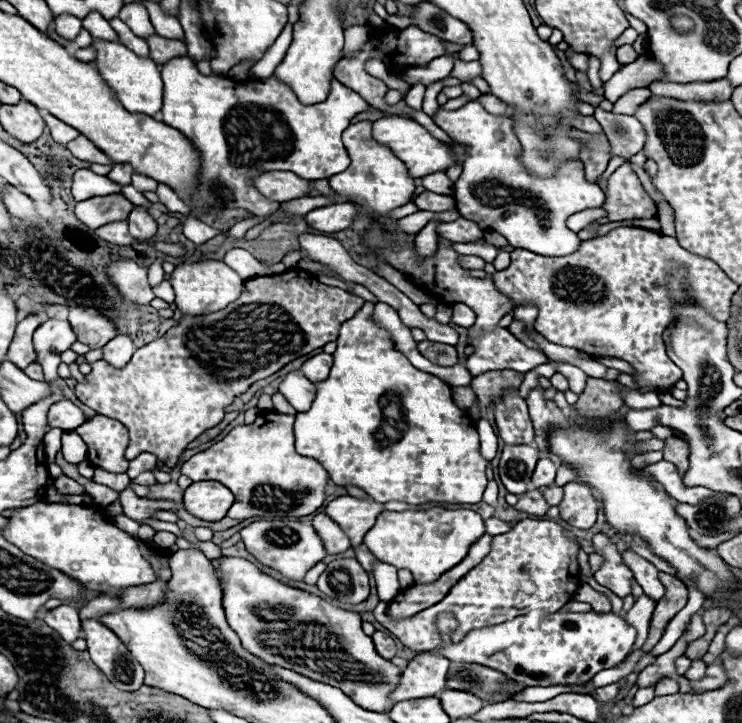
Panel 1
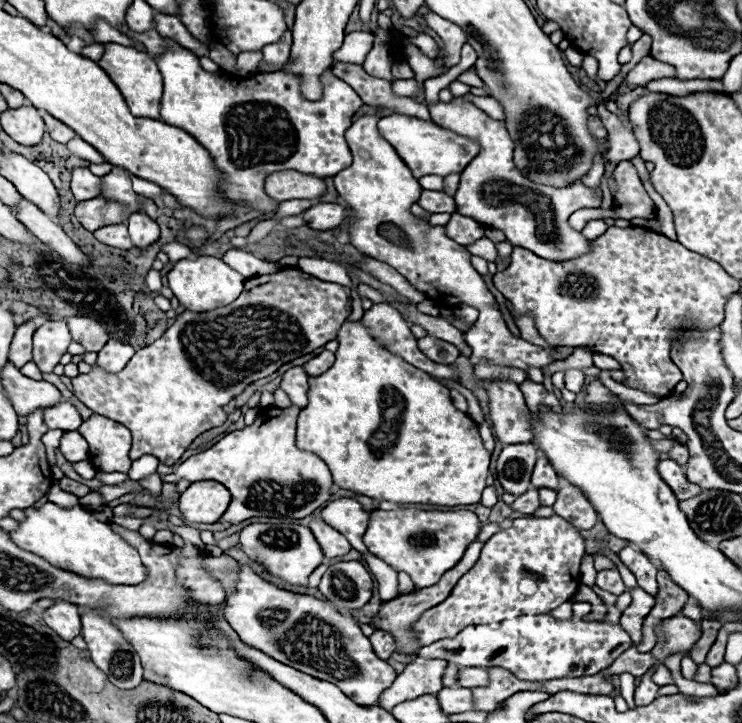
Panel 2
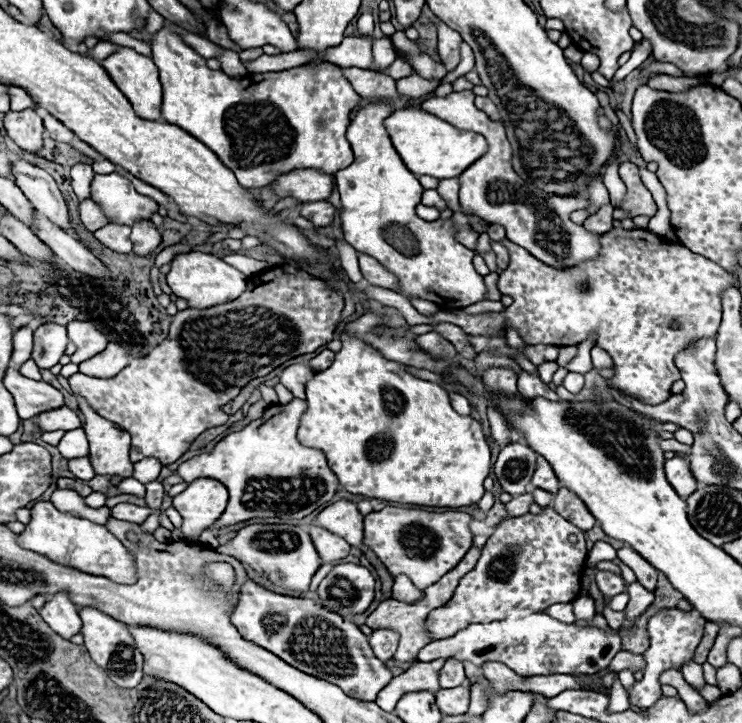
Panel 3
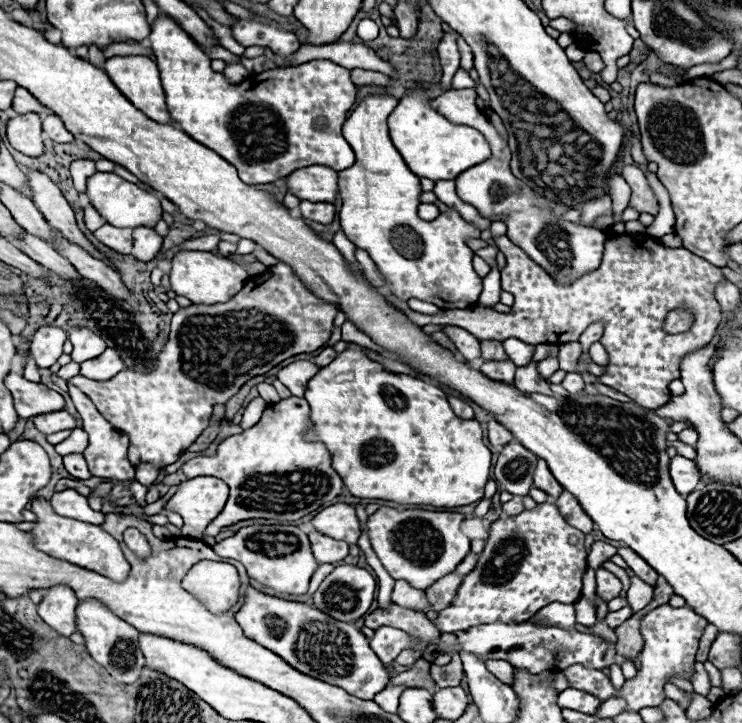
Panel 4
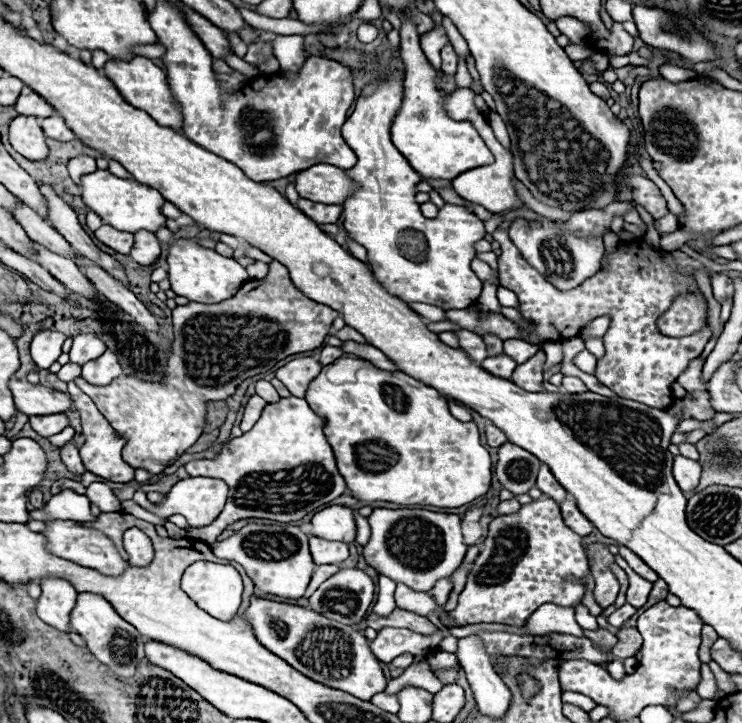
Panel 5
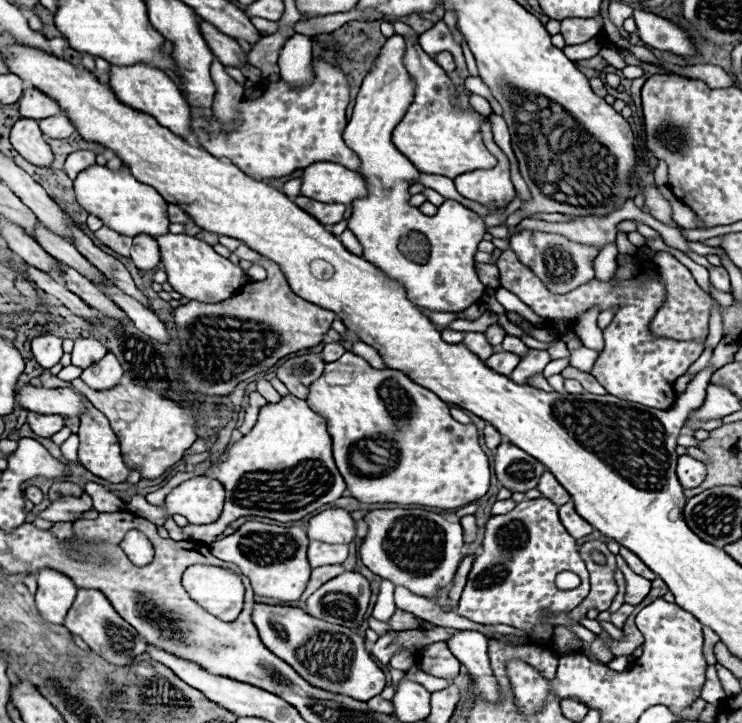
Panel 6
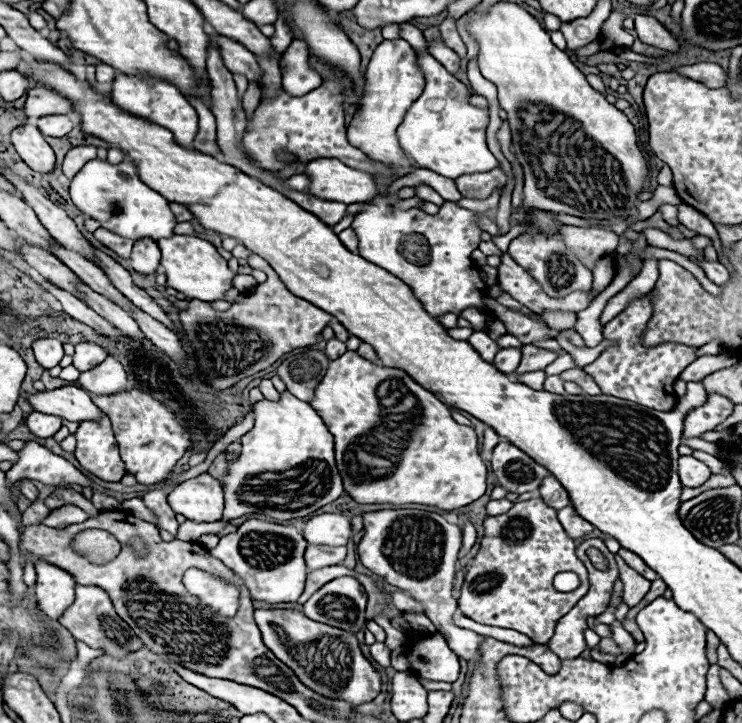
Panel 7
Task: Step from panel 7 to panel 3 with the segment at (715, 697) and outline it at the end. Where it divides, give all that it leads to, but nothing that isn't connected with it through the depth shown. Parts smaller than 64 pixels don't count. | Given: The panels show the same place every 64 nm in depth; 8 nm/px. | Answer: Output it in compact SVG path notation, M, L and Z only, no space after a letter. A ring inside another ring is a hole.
M692 660L686 662L686 664L682 664L682 674L684 674L686 682L692 684L692 686L696 686L696 688L700 688L700 686L706 684L704 676L702 676L702 666L696 664L696 662L692 662Z

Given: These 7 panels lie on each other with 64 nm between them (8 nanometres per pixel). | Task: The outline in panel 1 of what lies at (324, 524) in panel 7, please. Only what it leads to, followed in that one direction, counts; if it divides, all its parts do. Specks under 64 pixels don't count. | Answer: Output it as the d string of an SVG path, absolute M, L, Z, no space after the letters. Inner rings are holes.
M338 496L324 510L350 538L356 548L362 544L364 534L374 526L376 516L384 512L384 504L374 502L370 498L354 498L354 496Z

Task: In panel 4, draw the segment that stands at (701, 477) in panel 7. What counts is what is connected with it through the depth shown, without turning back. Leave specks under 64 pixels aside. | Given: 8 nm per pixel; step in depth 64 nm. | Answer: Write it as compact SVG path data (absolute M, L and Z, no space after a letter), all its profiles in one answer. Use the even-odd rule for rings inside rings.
M674 456L670 460L670 478L676 490L686 498L692 490L696 490L700 482L700 472L696 470L694 460L688 460L684 456Z

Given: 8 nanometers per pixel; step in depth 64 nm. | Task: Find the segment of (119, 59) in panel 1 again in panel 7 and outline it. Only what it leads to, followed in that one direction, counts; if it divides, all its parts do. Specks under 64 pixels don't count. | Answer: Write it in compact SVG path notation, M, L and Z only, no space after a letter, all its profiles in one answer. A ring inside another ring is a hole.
M116 72L116 78L112 82L112 102L134 116L152 120L152 122L160 124L162 128L168 128L174 134L174 140L186 148L192 144L192 140L198 132L196 110L188 104L188 100L182 96L182 92L166 80L152 78L152 76L140 78L140 76L128 76L128 74Z

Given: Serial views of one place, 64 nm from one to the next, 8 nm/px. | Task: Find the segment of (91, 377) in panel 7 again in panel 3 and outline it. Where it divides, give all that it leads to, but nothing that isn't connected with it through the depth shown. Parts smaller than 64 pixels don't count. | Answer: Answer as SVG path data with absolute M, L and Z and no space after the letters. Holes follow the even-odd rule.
M108 342L108 346L100 354L79 364L79 372L88 374L88 376L112 378L126 364L128 364L128 350L116 342Z

